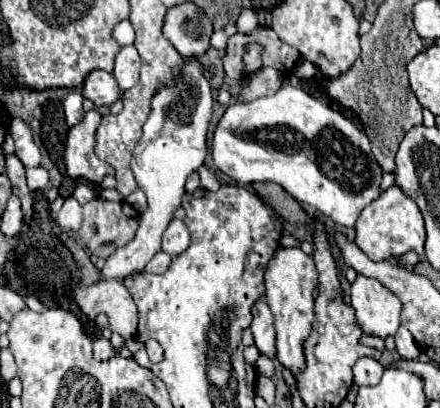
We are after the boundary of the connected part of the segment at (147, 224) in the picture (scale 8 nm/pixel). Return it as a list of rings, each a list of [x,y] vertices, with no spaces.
[[[184,59],[184,77],[176,81],[176,85],[164,87],[154,95],[152,113],[130,163],[138,187],[148,197],[148,209],[140,217],[136,237],[106,259],[106,265],[100,271],[104,279],[122,279],[130,273],[142,271],[150,257],[160,251],[160,237],[166,231],[166,225],[174,219],[176,209],[182,205],[186,179],[190,173],[198,171],[206,159],[206,133],[212,117],[212,103],[208,79],[196,59]]]

